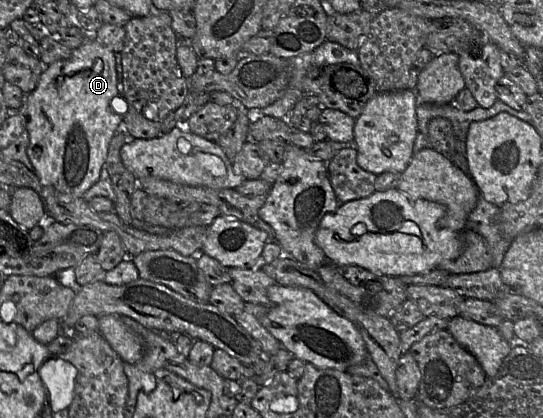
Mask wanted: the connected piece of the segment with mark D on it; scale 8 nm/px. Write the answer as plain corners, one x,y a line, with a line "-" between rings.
94,37
75,48
65,60
45,66
35,89
23,104
26,130
29,135
28,156
40,180
56,192
83,197
100,178
108,148
114,135
123,131
123,119
130,103
123,93
121,56

